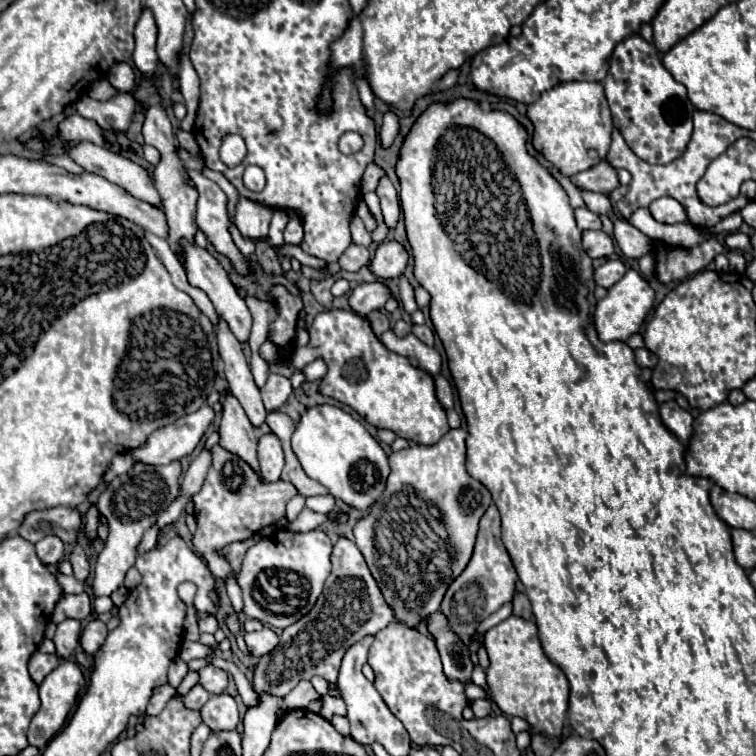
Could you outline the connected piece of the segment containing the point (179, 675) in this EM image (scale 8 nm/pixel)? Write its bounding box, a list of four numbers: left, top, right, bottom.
[168,657,188,687]

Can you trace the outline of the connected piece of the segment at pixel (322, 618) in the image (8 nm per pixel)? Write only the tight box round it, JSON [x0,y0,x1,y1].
[252,539,394,699]

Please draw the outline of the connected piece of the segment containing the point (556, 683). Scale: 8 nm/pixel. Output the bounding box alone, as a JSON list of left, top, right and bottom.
[484,615,570,739]

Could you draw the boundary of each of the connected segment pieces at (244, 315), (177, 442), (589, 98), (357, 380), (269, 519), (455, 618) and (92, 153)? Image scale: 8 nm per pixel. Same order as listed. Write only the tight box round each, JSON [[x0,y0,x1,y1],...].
[[182,241,252,341],[130,405,214,465],[526,81,612,177],[291,309,450,445],[192,445,298,579],[440,503,518,637],[70,143,160,205]]

